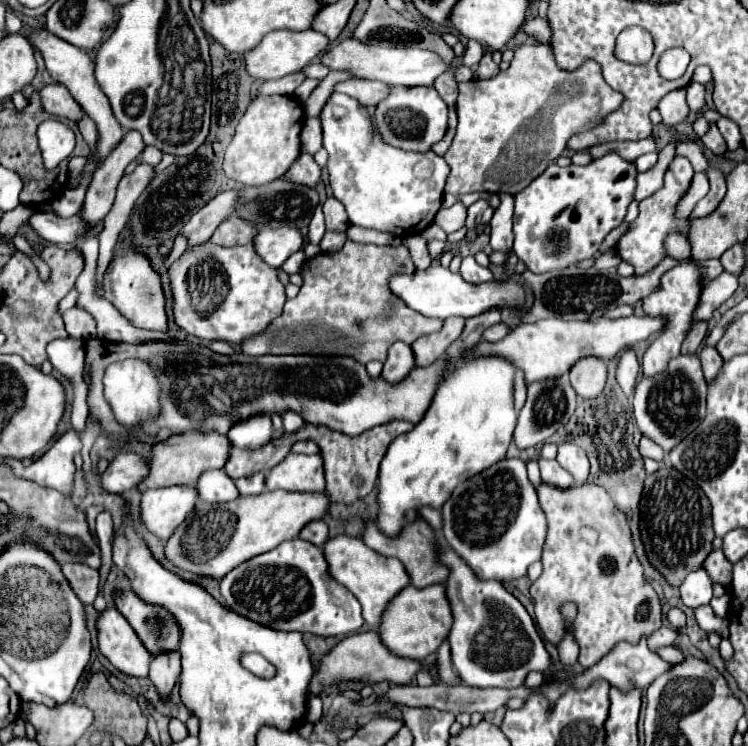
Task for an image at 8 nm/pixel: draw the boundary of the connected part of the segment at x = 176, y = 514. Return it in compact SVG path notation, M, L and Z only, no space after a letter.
M188 485L150 489L140 499L140 521L152 535L166 541L196 501L196 489Z

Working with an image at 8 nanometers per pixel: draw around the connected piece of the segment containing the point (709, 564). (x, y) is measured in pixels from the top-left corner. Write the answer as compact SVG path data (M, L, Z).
M712 549L702 567L706 569L706 573L708 573L708 577L712 581L722 583L724 587L730 585L730 579L732 579L732 563L724 557L722 549Z

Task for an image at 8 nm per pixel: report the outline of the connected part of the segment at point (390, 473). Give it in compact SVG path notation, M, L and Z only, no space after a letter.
M488 355L474 357L474 361L464 361L444 377L422 421L404 437L396 437L382 459L378 477L378 527L382 529L382 533L390 537L398 535L406 523L404 513L408 509L420 509L426 505L442 507L460 481L478 475L482 469L488 469L490 465L506 457L506 449L512 443L512 433L518 417L514 411L514 375L516 367L508 359L504 361L504 357Z

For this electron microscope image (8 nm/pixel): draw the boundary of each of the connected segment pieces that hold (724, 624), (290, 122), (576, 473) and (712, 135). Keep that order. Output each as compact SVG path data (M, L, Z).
M704 605L700 609L696 609L696 621L698 625L706 631L706 633L718 633L722 639L728 639L728 621L718 617L710 605Z
M270 95L270 97L256 97L244 117L240 119L238 127L236 127L236 135L230 143L230 147L226 149L226 157L224 157L224 173L240 183L240 185L264 185L268 181L274 181L278 177L282 177L290 165L296 161L296 157L300 155L300 131L302 131L302 123L304 123L304 109L302 109L302 101L296 95Z
M560 443L556 461L574 477L574 481L578 485L586 483L588 473L590 473L590 463L588 463L588 457L582 447L578 447L574 443Z
M708 123L708 131L700 137L702 139L702 143L704 143L704 147L706 149L710 149L712 153L716 153L716 155L720 155L720 153L726 153L726 145L724 145L724 139L722 139L722 135L718 133L718 129L716 129L716 123Z

